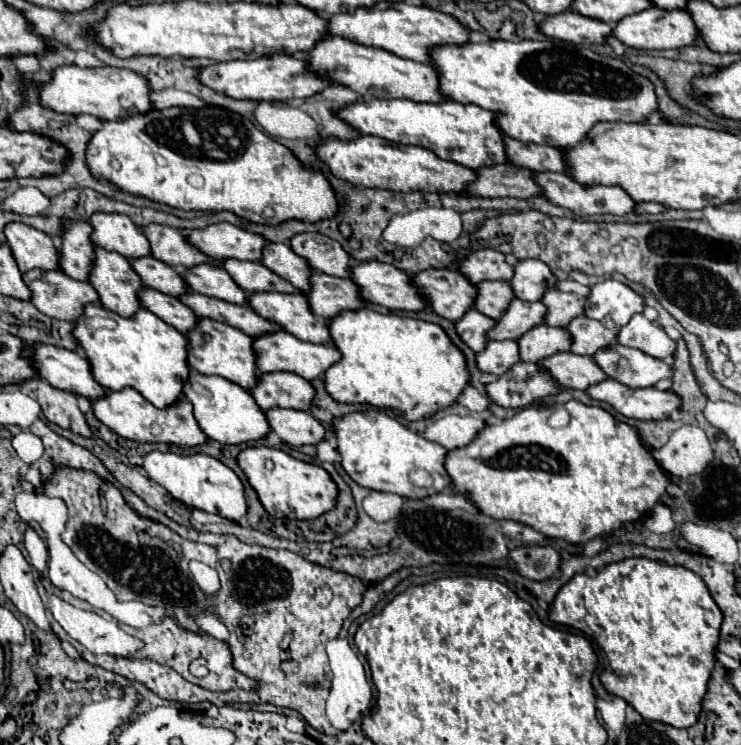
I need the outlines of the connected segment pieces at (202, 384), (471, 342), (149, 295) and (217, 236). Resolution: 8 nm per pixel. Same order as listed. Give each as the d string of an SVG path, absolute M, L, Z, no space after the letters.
M192 370L188 374L188 380L184 382L182 394L192 404L194 418L210 440L222 444L244 444L244 442L260 440L270 432L266 416L252 400L252 396L244 388L232 384L230 380L224 380L222 376L204 376Z
M472 308L460 320L456 320L456 332L468 348L472 348L474 352L482 352L486 346L486 332L494 324L496 322L492 318L480 314Z
M142 288L138 292L138 300L142 308L148 308L152 314L156 314L160 320L174 326L182 334L196 326L196 314L174 296L162 294L152 288Z
M218 222L200 230L192 230L186 240L202 254L214 260L260 260L266 240L258 234L246 232L234 224Z

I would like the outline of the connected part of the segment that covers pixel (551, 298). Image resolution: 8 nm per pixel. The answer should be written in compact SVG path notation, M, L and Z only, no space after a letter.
M548 288L548 292L544 292L540 302L546 306L546 314L544 314L546 326L566 326L572 318L584 314L586 298Z

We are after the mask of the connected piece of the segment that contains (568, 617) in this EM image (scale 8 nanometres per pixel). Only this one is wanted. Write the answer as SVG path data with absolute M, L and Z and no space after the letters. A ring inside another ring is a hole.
M626 558L606 564L594 576L574 574L558 590L548 616L556 624L580 630L606 652L608 668L600 672L604 688L624 698L644 718L674 728L688 728L698 720L702 696L706 694L714 668L714 650L722 624L722 612L698 574L684 566L670 566L658 560ZM690 658L696 658L698 664L690 664Z

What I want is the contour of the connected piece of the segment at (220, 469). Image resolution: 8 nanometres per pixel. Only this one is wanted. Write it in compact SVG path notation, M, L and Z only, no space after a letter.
M152 450L142 456L144 464L142 468L146 470L148 478L162 488L166 488L168 494L172 494L176 500L184 502L190 508L198 508L210 514L218 514L226 520L242 520L246 516L246 498L244 498L244 486L240 478L224 466L220 460L206 456L206 454L174 454L174 452L160 452Z

